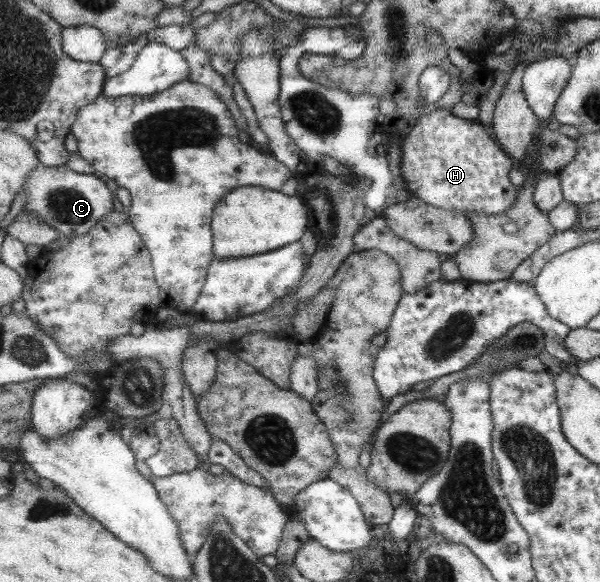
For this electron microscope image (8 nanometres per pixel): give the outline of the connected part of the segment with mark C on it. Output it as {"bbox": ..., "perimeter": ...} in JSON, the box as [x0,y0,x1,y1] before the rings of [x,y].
{"bbox":[19,165,113,238],"perimeter":[[[41,165],[35,172],[29,174],[29,180],[25,180],[21,192],[25,193],[27,202],[24,202],[19,219],[27,218],[35,225],[36,222],[49,225],[65,238],[88,234],[113,210],[113,194],[103,180],[99,180],[93,174],[73,172],[66,165],[55,167]]]}

